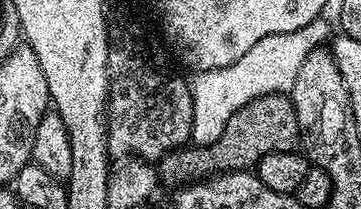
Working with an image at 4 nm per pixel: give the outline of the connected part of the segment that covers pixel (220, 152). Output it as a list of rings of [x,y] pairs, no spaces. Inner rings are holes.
[[[280,92],[247,102],[223,126],[223,134],[210,144],[199,144],[177,148],[161,157],[156,165],[162,185],[176,190],[187,184],[196,184],[199,180],[208,180],[222,172],[245,172],[252,169],[267,154],[272,152],[296,152],[301,144],[301,127],[292,99]]]

